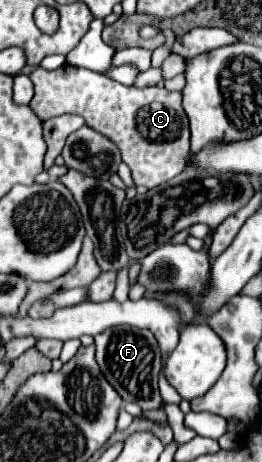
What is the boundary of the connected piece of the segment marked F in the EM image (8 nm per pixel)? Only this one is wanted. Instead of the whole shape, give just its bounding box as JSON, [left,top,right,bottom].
[94,327,162,409]

